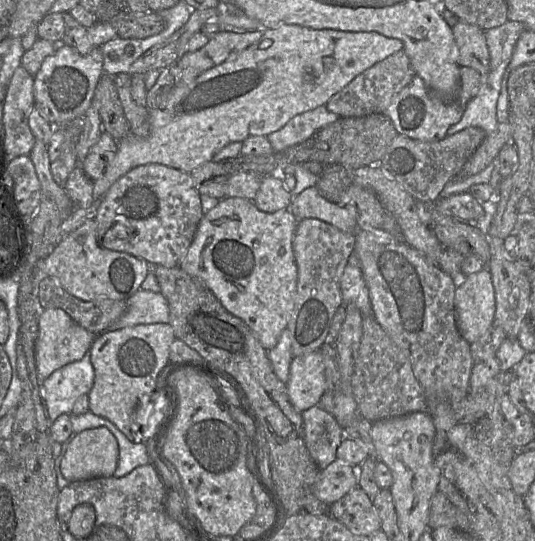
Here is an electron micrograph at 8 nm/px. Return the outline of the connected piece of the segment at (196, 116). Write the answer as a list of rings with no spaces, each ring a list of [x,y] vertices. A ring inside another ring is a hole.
[[[285,24],[264,30],[257,43],[230,56],[223,63],[203,72],[190,82],[177,83],[161,103],[149,110],[150,133],[146,137],[131,133],[117,141],[117,151],[101,177],[93,184],[93,197],[102,198],[113,183],[133,168],[160,163],[191,173],[232,142],[243,142],[250,136],[267,136],[281,129],[296,115],[313,110],[327,102],[355,77],[376,63],[401,51],[404,44],[378,32],[350,32],[335,29],[311,29]]]

